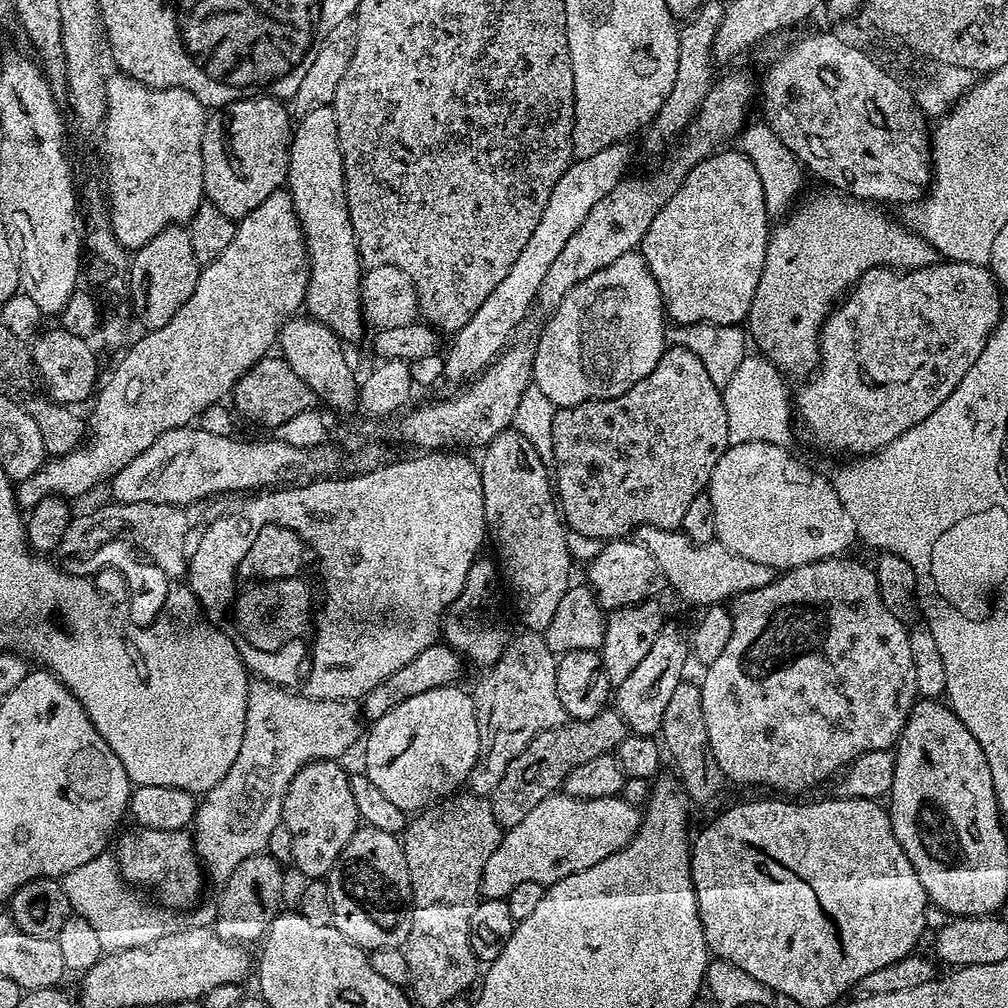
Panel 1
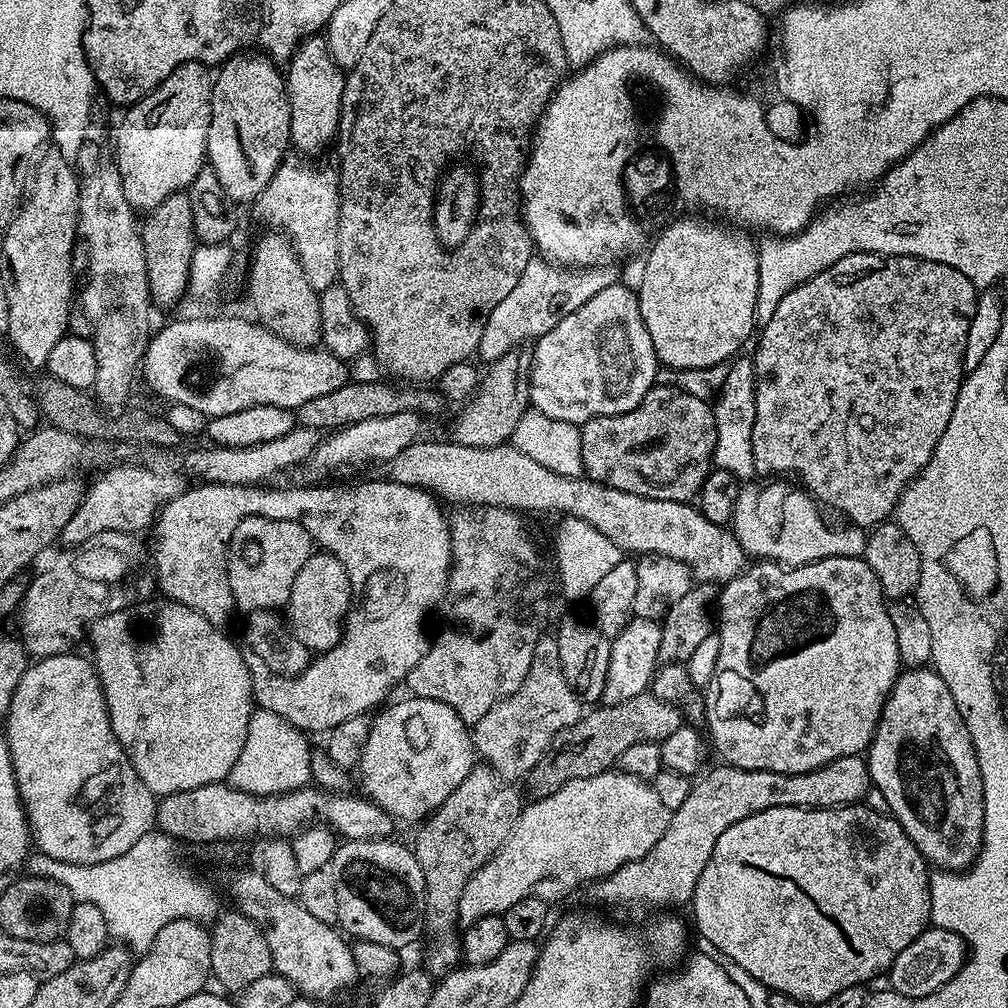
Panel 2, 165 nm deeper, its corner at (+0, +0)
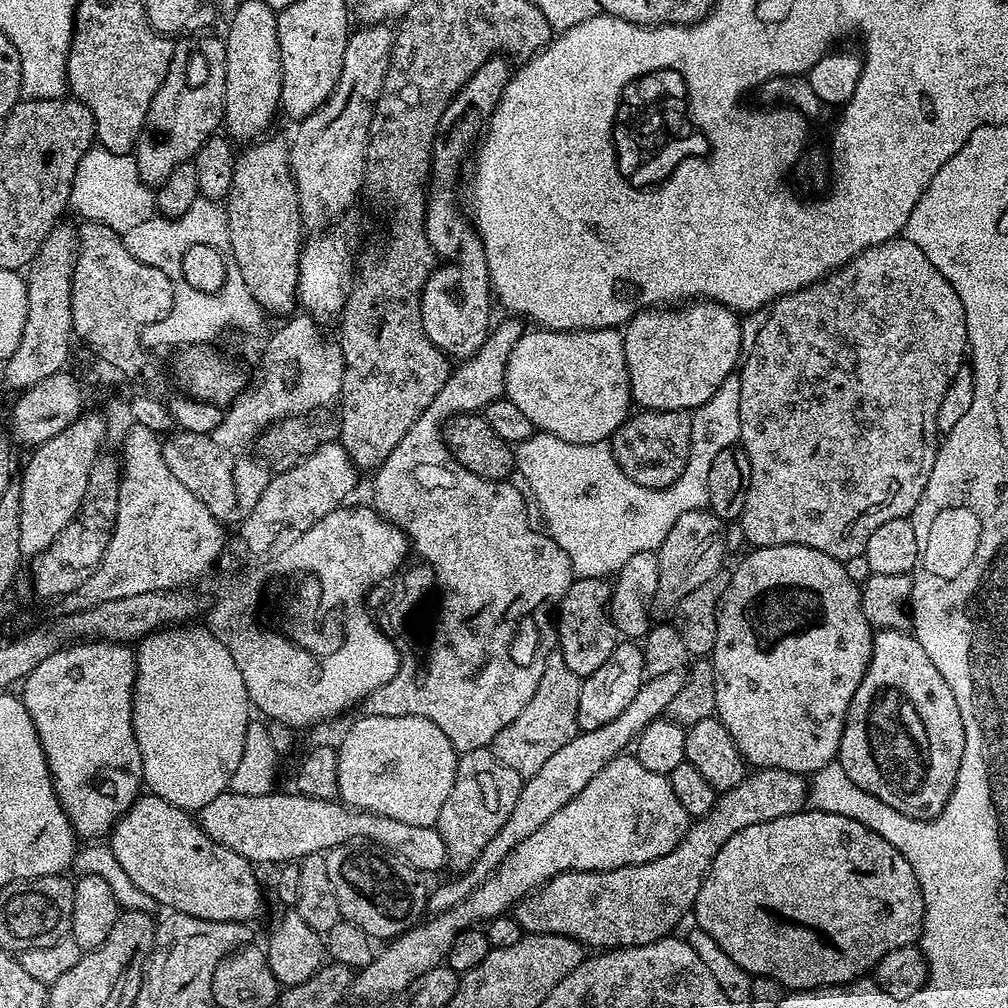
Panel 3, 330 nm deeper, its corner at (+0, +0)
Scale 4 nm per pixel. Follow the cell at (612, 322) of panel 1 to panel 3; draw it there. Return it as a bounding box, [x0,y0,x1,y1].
[504,328,633,444]

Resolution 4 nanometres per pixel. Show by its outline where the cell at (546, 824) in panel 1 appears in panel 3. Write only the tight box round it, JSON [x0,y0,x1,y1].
[358,755,690,1005]

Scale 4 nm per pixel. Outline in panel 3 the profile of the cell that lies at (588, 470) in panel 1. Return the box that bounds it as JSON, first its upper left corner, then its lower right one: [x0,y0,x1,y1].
[610,410,691,488]

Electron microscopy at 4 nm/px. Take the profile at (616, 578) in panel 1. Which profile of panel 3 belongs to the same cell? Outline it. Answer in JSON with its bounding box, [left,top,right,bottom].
[652,510,726,613]

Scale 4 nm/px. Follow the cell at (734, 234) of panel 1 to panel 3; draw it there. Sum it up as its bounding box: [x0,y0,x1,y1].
[623,299,745,412]

